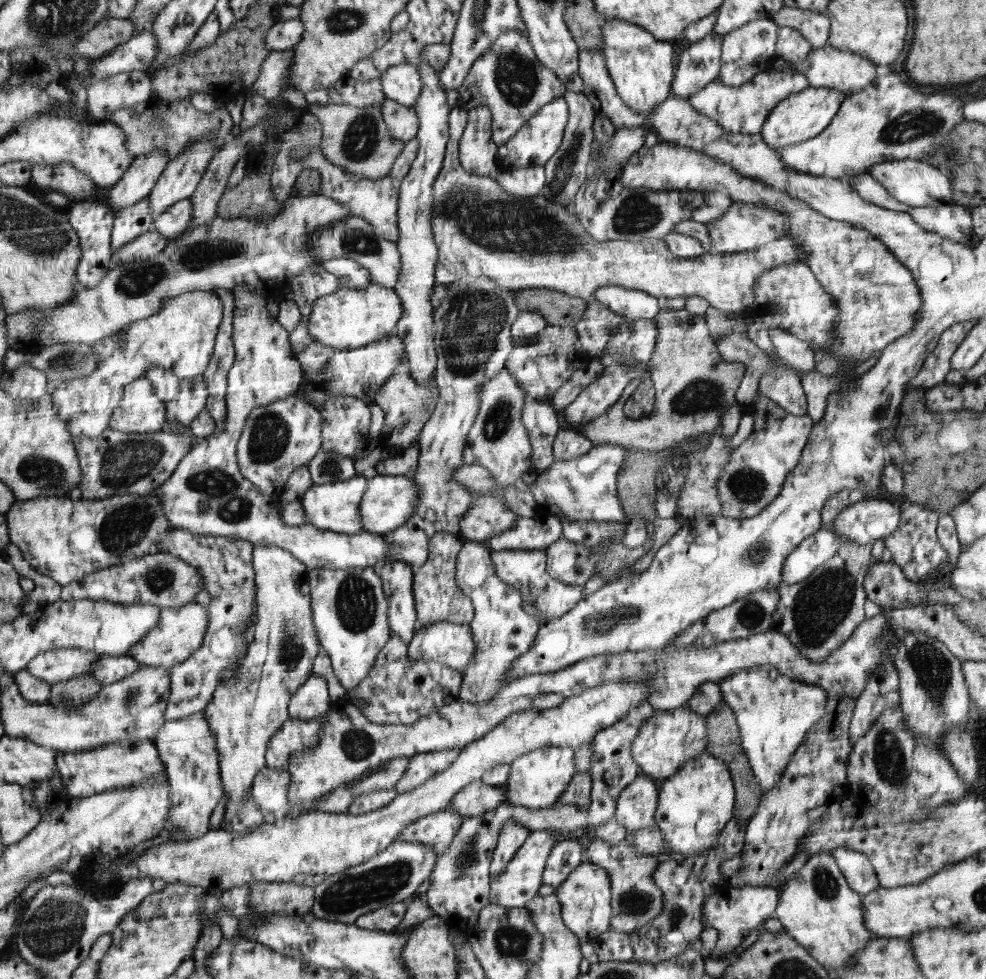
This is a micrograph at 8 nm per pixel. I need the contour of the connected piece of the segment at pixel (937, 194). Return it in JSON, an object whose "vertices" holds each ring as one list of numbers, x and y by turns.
{"vertices":[[894,160,876,164,868,173,880,182,896,200,912,207,928,207,932,205,952,206,952,183,946,174,942,174,938,167,930,166,926,160]]}

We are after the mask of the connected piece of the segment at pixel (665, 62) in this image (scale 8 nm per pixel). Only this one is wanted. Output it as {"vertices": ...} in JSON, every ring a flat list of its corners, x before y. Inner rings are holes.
{"vertices":[[606,21,602,27,608,72,625,105,650,120,653,110,672,96,674,52,669,41,656,40,650,33,628,21]]}

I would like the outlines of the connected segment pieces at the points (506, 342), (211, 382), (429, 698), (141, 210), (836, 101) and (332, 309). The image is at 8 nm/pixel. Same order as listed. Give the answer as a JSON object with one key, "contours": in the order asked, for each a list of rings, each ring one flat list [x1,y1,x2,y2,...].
{"contours":[[[456,282,448,286,448,294,433,309,436,326,436,371,438,402,419,438,419,463,415,474,418,507,402,527,385,535,389,556,385,562,404,561,413,568,427,562,428,543,437,532,459,532,459,521,468,514,472,496,466,485,453,479,453,472,464,465,463,452,467,437,475,425,480,409,480,387,504,371,513,351,511,327,520,310,515,301,514,288,496,288,494,292,460,288]],[[218,288,214,292,221,298,222,320,216,333,211,363,202,376,208,386,206,410,215,420,215,431,220,433,226,425,227,375,235,358,233,343,235,296,233,291,227,288]],[[392,632,387,647,380,652,368,678,355,688,346,688,344,700,347,704,360,708,373,723,407,725,433,712,442,711,447,704,459,699,463,679,461,673,435,660,409,660,409,654,406,642]],[[147,198,139,200,134,206,123,208,115,214,111,232,113,250,122,248,128,241,152,229,153,216]],[[806,87,802,92,797,92,781,100,767,116,764,121,763,130,759,134,763,137,772,149,782,148,804,142,820,134,832,117,838,112,842,101,846,98,844,92,833,90,833,88]],[[371,283,362,290,341,286,332,294,320,296,312,307,307,322,311,338,335,351,354,350,384,339,394,332,402,318,403,305,394,288,382,288]]]}

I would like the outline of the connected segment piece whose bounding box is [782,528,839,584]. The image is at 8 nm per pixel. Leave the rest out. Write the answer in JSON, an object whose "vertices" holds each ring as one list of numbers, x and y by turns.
{"vertices":[[818,529,788,553,783,564,783,582,796,584,810,576,821,564,832,558,839,549,839,538,828,529]]}

